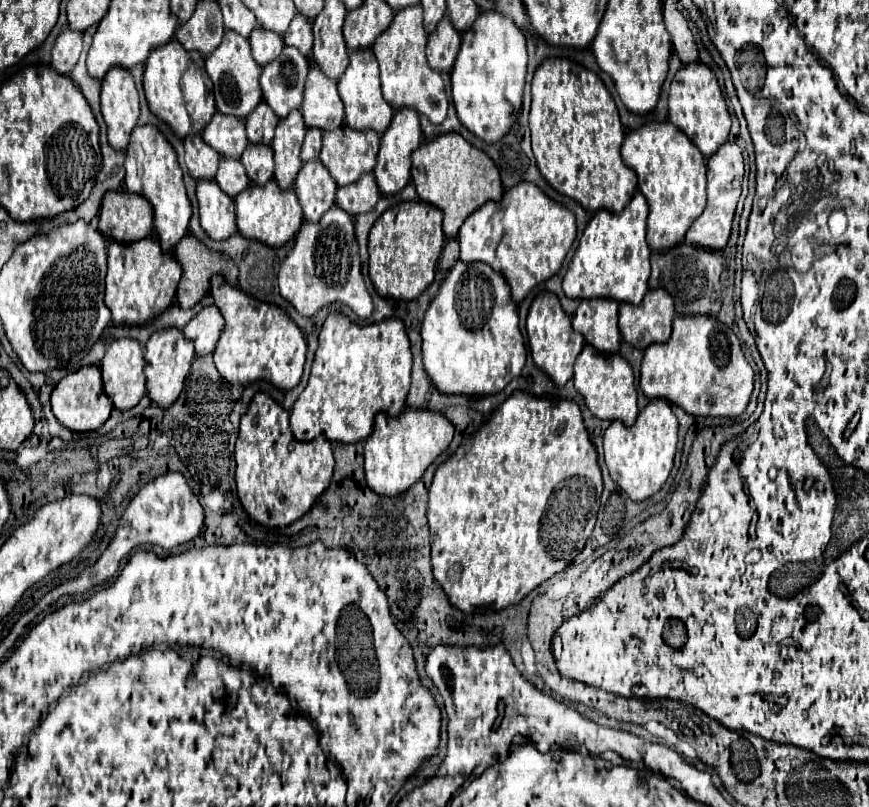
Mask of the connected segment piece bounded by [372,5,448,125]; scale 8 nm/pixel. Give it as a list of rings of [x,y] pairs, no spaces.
[[[404,7],[394,13],[390,27],[374,41],[372,51],[380,65],[382,95],[394,109],[412,107],[426,115],[432,123],[440,125],[448,113],[448,99],[444,81],[438,71],[434,71],[426,61],[426,31],[422,25],[422,7]]]

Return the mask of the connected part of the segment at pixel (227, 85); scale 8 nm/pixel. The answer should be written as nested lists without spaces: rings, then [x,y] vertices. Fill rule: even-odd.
[[[226,31],[222,45],[218,45],[218,49],[214,49],[214,53],[210,53],[206,57],[206,73],[210,75],[210,79],[214,83],[216,109],[220,113],[244,119],[262,101],[262,91],[260,91],[260,83],[258,83],[260,71],[262,71],[262,67],[252,59],[248,39],[234,31]]]

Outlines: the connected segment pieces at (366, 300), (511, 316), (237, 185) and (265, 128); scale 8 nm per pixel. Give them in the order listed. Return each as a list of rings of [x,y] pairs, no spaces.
[[[334,205],[322,215],[320,221],[302,223],[294,247],[286,255],[278,271],[280,295],[306,317],[314,317],[320,307],[340,301],[352,307],[352,311],[360,319],[366,319],[372,315],[372,297],[366,291],[360,269],[362,265],[358,255],[358,243],[354,237],[352,215]]]
[[[456,261],[444,277],[438,295],[426,309],[422,321],[422,355],[428,377],[442,393],[490,395],[502,391],[512,379],[516,379],[526,363],[526,347],[518,325],[518,307],[510,297],[506,279],[496,275],[486,263]]]
[[[222,157],[220,169],[216,173],[216,183],[222,187],[222,191],[230,197],[236,197],[242,189],[248,187],[248,175],[240,159],[234,157]]]
[[[262,101],[248,117],[246,117],[246,133],[250,143],[270,145],[274,137],[274,129],[278,123],[278,115],[270,109],[266,101]]]

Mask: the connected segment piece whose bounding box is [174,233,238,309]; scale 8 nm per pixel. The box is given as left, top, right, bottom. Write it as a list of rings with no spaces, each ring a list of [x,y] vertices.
[[[184,235],[178,245],[174,247],[174,257],[178,259],[178,263],[182,265],[182,279],[178,283],[178,291],[176,291],[176,299],[178,299],[178,305],[182,309],[186,307],[194,307],[210,289],[210,277],[220,273],[224,275],[224,279],[230,283],[230,285],[236,285],[236,279],[238,279],[238,267],[234,265],[234,261],[230,261],[224,253],[220,251],[214,251],[214,249],[208,249],[206,245],[202,245],[202,241],[198,241],[194,235]]]

